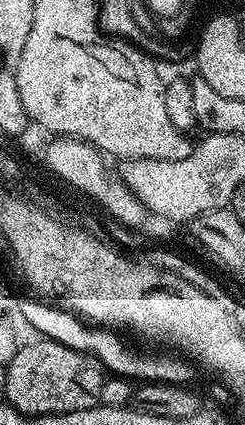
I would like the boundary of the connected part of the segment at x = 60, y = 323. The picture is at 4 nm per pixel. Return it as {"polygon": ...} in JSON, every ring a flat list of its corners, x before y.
{"polygon":[[31,297,24,300,18,307,21,317,43,338,56,341,70,349,80,350,82,353,89,353,97,358,99,362,111,374,123,376,127,379,147,381,150,383,188,385,196,375,195,366,187,359,178,355,163,353,155,358,148,355,136,353,130,349,118,336,115,330,106,327,93,327,86,324,80,317,72,314,64,308,44,302,43,300]]}

